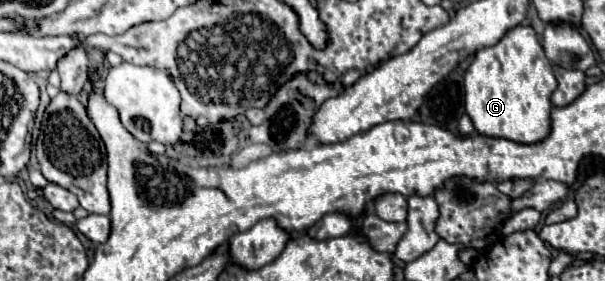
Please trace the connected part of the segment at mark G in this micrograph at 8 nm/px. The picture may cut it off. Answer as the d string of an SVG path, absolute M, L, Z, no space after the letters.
M516 25L510 29L494 47L486 47L474 53L470 67L464 76L465 110L474 129L488 137L504 137L518 143L538 143L550 131L550 95L556 89L556 77L552 73L552 65L544 55L542 45L538 43L536 31L530 25Z

